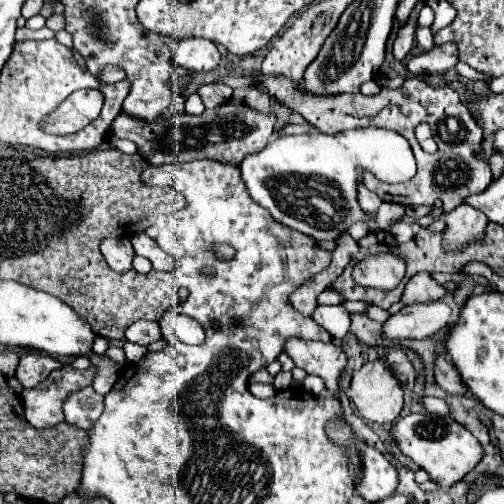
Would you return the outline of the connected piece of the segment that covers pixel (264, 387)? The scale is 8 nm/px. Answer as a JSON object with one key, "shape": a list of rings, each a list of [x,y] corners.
{"shape":[[[252,382],[250,384],[250,392],[256,396],[256,398],[272,398],[276,394],[276,388],[272,384],[258,384],[258,382]]]}

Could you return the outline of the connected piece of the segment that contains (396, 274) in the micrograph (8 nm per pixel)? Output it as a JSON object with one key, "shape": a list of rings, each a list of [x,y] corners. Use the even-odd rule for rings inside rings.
{"shape":[[[394,252],[366,254],[352,268],[352,280],[362,286],[392,290],[406,274],[406,260]]]}

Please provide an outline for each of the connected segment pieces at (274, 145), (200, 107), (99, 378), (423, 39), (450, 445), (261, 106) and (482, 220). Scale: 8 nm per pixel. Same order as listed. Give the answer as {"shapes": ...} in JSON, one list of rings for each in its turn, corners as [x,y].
{"shapes":[[[[358,128],[338,136],[330,136],[322,132],[316,132],[312,136],[306,136],[306,134],[272,136],[264,150],[248,154],[240,164],[242,180],[256,204],[266,208],[276,222],[318,240],[334,240],[358,220],[364,220],[372,232],[388,230],[390,220],[370,220],[358,206],[356,186],[362,180],[364,170],[374,172],[378,180],[390,182],[390,184],[410,180],[416,174],[416,160],[408,140],[402,134],[396,134],[394,130],[386,130],[386,128]]],[[[190,94],[186,98],[186,112],[188,114],[202,114],[206,110],[206,106],[202,104],[202,98],[198,94]]],[[[94,356],[92,358],[92,364],[94,366],[98,366],[98,374],[96,374],[96,378],[94,378],[94,390],[100,394],[100,396],[106,396],[110,390],[112,390],[112,386],[114,386],[114,382],[116,382],[116,378],[118,378],[118,364],[114,364],[112,360],[108,360],[106,356]]],[[[416,28],[416,40],[418,44],[428,52],[434,48],[434,36],[430,32],[430,28]]],[[[430,412],[408,414],[392,424],[390,434],[400,452],[416,466],[426,470],[428,476],[442,488],[456,484],[462,476],[474,470],[476,462],[480,462],[482,458],[482,446],[478,444],[478,440],[450,416],[438,416]]],[[[250,88],[247,95],[243,98],[242,102],[245,106],[255,109],[257,111],[268,113],[270,110],[270,96],[260,92],[256,88]]],[[[460,204],[452,212],[444,216],[448,224],[448,232],[444,236],[444,248],[456,250],[464,248],[468,242],[480,238],[484,234],[484,228],[488,224],[486,214],[476,210],[470,204]]]]}

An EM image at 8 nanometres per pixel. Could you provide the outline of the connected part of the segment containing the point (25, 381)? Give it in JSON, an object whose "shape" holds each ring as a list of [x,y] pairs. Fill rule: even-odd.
{"shape":[[[22,354],[18,368],[16,368],[16,378],[20,380],[20,384],[24,388],[36,388],[42,380],[48,378],[48,374],[56,368],[60,368],[62,364],[58,360],[54,360],[52,356],[44,356],[44,354]]]}

